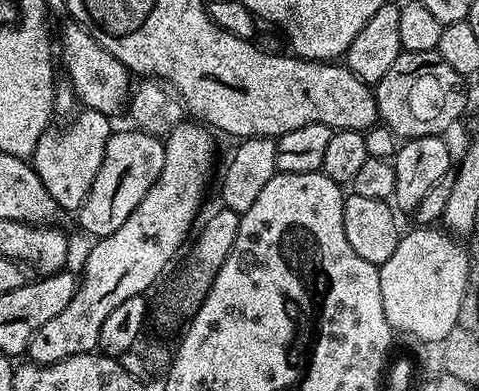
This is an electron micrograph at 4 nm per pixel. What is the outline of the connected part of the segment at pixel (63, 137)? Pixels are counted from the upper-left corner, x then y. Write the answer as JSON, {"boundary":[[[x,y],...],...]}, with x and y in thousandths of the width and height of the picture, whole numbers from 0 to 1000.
{"boundary":[[[175,276],[150,307],[134,335],[102,327],[79,358],[63,407],[88,471],[96,471],[96,491],[104,491],[109,509],[134,542],[165,540],[167,524],[180,512],[188,471],[196,471],[196,450],[205,450],[205,430],[213,430],[221,368],[238,338],[236,304],[213,286]]]}

